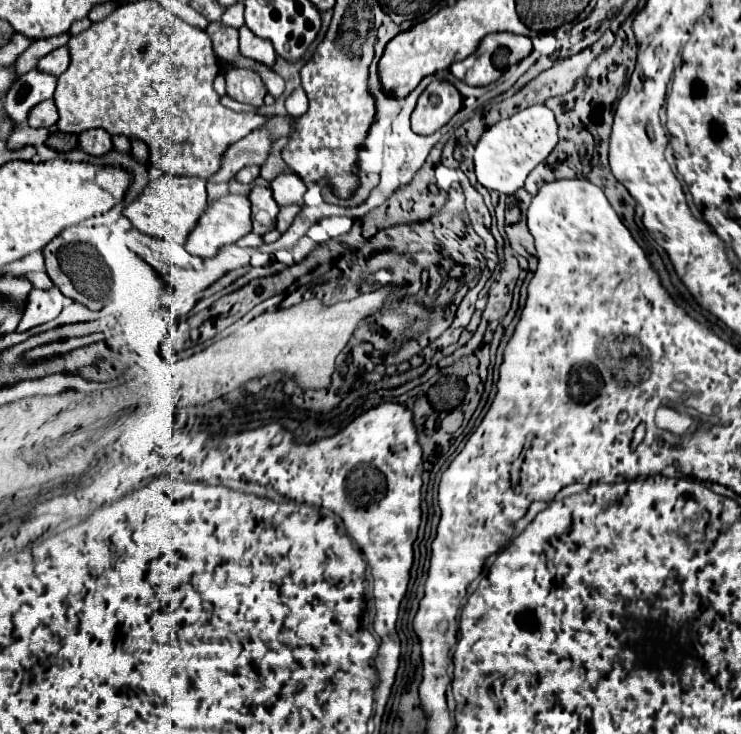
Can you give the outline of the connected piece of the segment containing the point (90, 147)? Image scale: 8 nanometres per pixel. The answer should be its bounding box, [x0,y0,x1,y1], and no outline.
[79,129,113,157]

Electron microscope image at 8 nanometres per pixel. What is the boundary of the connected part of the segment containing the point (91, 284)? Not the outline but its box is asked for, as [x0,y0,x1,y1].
[45,227,113,309]

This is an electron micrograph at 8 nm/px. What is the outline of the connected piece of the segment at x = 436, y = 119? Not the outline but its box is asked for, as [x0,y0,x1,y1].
[411,79,461,135]

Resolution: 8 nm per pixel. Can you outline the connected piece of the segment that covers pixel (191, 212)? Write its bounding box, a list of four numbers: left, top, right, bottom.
[123,173,207,245]

